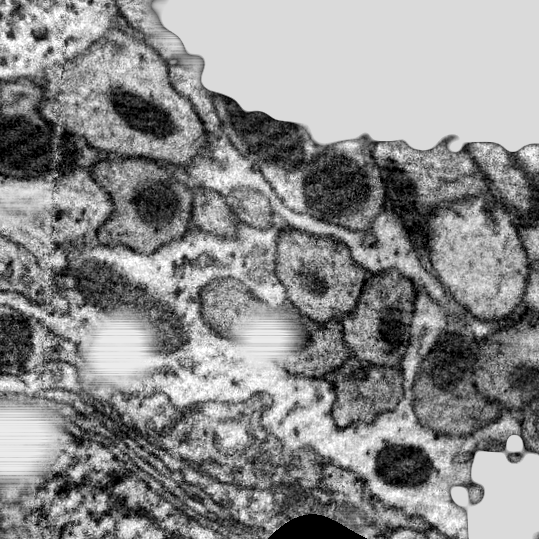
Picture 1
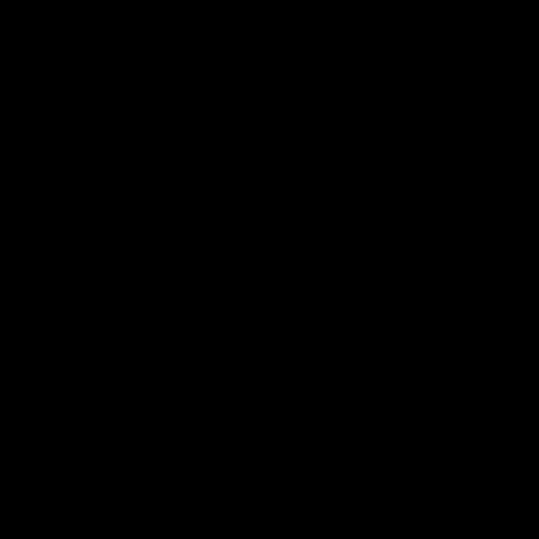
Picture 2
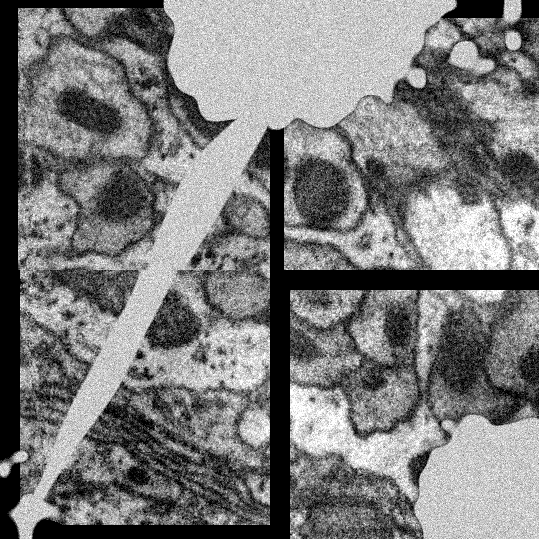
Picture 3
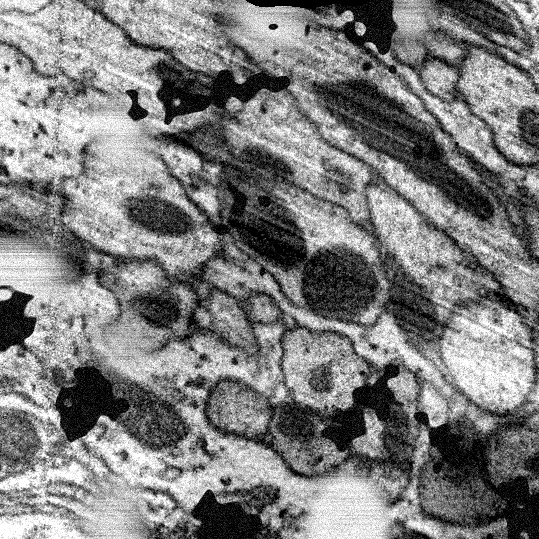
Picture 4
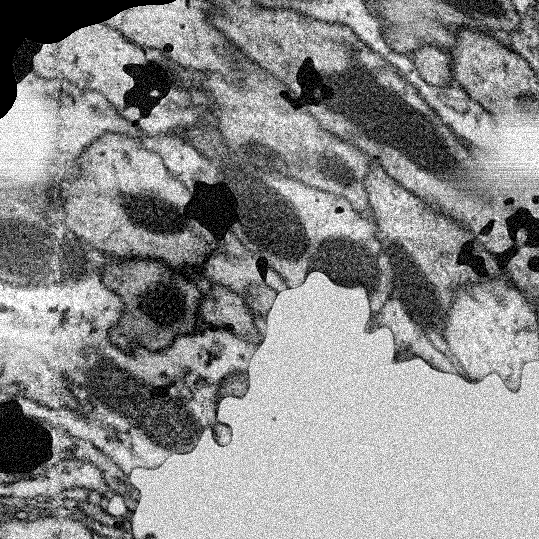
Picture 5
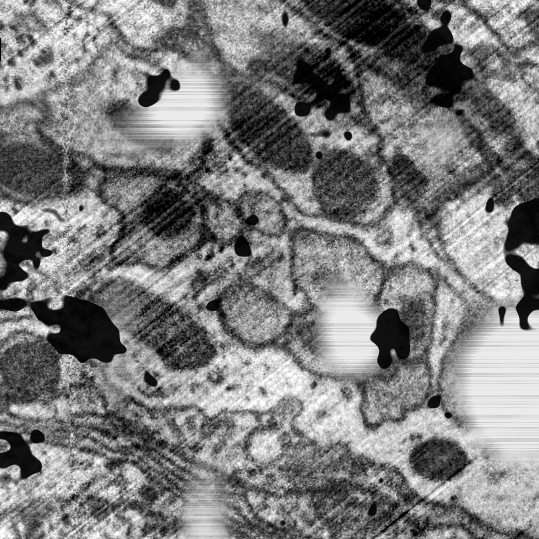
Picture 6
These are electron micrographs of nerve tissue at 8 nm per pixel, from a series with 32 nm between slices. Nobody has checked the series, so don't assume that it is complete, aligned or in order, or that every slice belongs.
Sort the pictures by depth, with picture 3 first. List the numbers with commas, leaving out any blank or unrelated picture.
3, 6, 1, 5, 4

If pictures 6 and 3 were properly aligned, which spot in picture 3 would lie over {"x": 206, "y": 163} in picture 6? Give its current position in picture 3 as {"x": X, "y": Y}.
{"x": 158, "y": 149}

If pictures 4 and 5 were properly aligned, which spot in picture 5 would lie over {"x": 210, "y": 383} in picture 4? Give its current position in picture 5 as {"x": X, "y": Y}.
{"x": 220, "y": 380}

